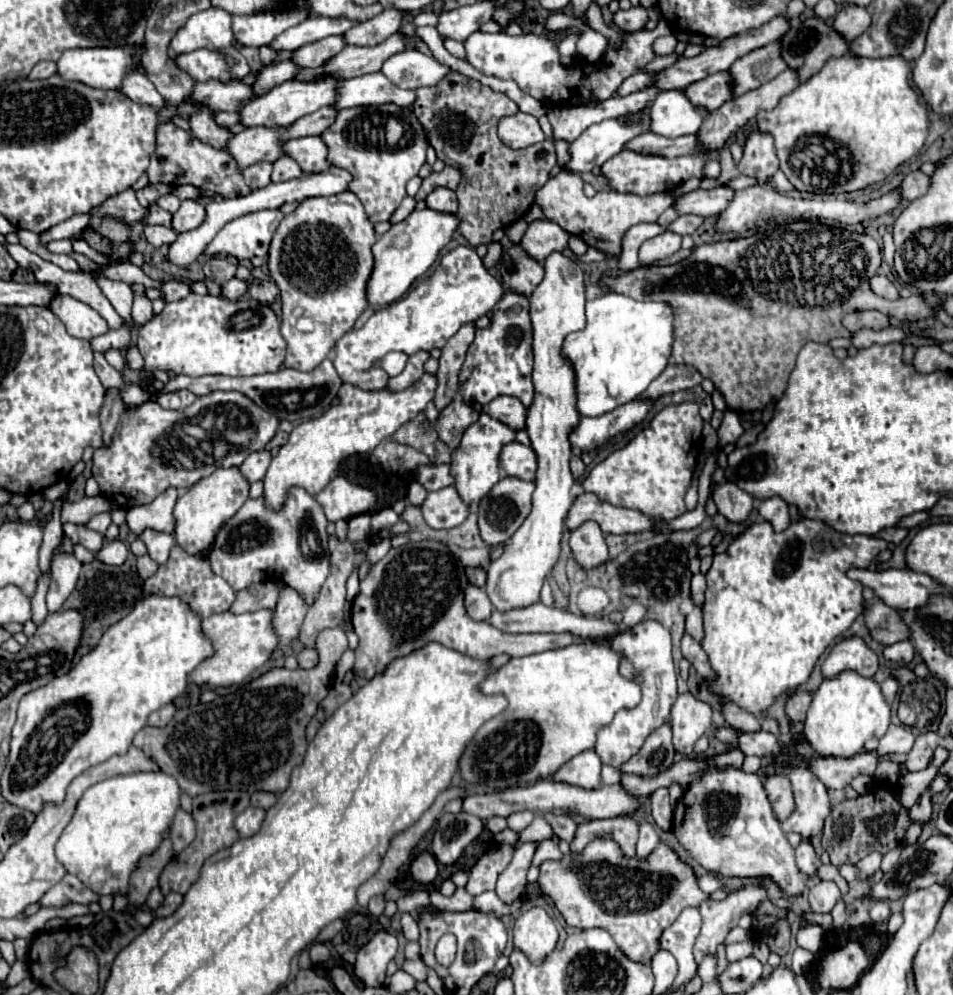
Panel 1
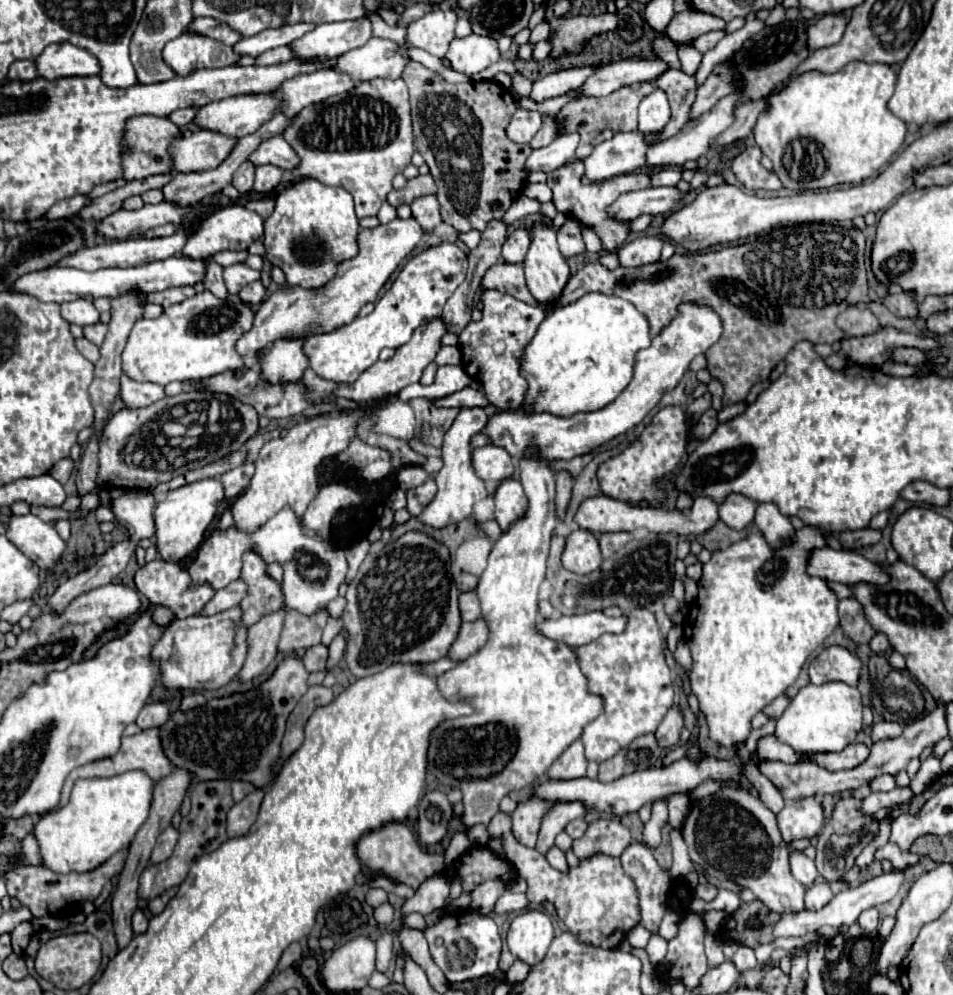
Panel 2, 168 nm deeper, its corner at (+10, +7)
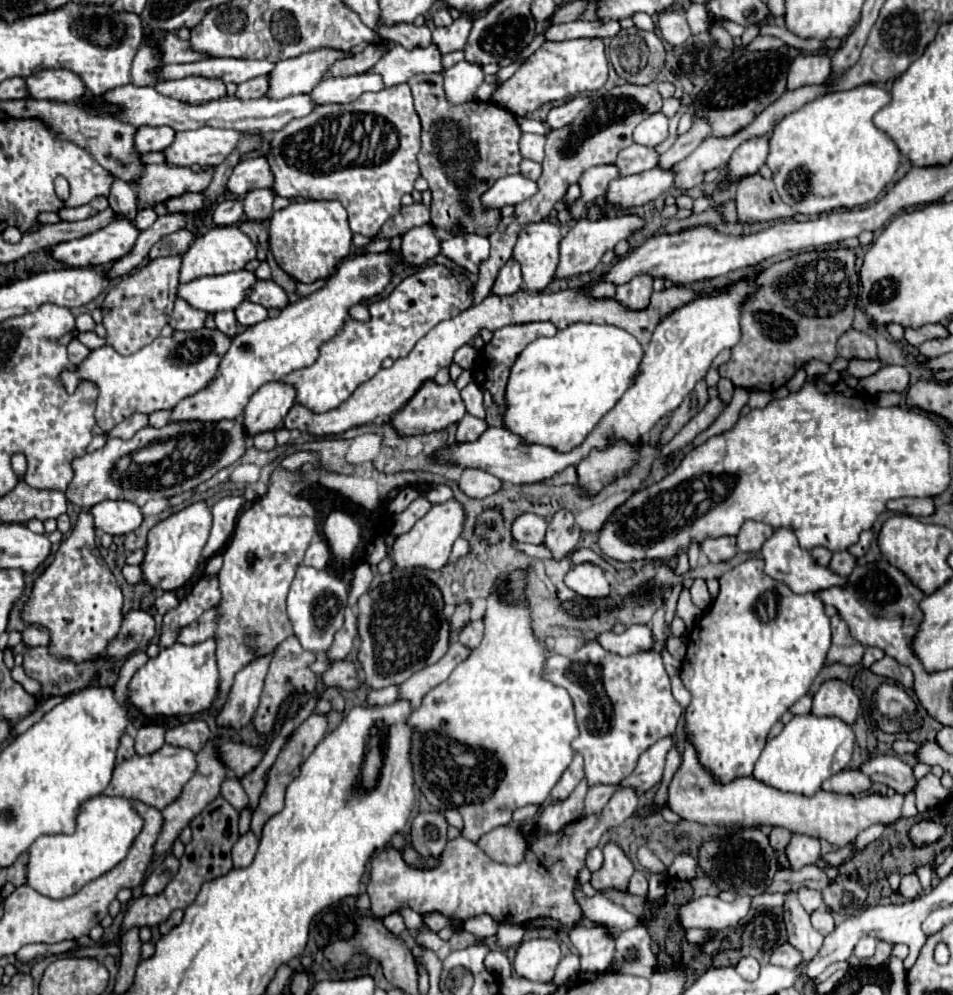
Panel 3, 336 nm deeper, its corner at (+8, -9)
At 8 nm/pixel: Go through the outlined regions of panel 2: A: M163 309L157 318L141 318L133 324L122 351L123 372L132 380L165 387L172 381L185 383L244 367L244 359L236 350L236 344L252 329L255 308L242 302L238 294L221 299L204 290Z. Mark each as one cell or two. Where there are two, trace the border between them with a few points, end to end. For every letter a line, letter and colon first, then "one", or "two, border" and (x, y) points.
A: one

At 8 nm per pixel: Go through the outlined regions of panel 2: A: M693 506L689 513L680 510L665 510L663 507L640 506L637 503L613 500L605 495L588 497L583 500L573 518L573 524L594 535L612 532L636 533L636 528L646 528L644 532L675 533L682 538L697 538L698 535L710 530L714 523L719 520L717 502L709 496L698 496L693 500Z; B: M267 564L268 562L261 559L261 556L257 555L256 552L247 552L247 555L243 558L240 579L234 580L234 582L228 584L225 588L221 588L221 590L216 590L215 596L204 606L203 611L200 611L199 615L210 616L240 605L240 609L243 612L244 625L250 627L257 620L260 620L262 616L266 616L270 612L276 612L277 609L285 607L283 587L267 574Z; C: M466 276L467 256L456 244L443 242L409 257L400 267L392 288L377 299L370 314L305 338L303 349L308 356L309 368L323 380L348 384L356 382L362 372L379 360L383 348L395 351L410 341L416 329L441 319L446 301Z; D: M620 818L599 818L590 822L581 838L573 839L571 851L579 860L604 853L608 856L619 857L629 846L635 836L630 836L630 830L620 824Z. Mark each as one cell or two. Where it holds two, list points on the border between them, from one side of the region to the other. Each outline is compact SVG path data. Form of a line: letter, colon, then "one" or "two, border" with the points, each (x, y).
A: one
B: two, border (240, 579), (247, 586), (247, 593), (239, 604)
C: one
D: one

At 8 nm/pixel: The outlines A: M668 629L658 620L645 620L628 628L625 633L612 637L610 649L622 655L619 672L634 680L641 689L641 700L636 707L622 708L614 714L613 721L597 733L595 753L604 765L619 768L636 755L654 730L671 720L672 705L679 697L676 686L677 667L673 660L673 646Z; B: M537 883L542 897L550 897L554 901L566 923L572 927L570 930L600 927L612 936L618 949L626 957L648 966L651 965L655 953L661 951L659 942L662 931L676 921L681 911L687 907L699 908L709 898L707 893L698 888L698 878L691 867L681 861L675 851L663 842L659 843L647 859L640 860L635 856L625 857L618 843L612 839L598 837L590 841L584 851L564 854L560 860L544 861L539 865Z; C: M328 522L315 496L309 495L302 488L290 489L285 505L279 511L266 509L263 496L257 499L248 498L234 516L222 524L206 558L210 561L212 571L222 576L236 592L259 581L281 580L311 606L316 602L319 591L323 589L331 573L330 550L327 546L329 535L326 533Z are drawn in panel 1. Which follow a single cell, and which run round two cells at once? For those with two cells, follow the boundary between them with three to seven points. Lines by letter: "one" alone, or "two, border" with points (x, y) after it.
A: one
B: one
C: one

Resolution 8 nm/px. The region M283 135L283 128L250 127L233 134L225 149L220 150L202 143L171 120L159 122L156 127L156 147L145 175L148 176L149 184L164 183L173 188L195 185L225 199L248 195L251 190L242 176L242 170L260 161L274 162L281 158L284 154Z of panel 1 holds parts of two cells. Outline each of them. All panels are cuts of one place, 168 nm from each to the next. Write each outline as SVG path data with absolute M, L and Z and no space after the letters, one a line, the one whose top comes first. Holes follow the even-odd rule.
M171 120L159 122L156 127L156 147L150 156L145 175L148 176L149 184L164 183L173 188L180 185L195 185L225 199L248 195L251 192L249 184L246 184L242 176L242 170L238 169L226 150L215 149L207 143L202 143L193 137L191 132L177 127Z
M250 127L233 134L226 145L226 153L234 159L238 169L260 161L274 162L284 154L284 129Z

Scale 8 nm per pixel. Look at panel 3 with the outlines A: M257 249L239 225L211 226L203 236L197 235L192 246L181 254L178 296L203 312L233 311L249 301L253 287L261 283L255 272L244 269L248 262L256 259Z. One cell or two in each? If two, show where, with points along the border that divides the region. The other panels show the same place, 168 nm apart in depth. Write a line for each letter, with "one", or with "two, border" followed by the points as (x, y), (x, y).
A: two, border (243, 269), (221, 274), (203, 275), (180, 283)

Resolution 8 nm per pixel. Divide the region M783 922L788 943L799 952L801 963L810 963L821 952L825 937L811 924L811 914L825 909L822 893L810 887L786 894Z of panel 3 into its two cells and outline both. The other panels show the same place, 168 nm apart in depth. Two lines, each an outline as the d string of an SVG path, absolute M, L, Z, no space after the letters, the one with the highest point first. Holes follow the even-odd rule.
M804 887L797 891L797 897L808 914L826 908L822 893L819 890Z
M797 893L786 894L783 904L783 922L788 935L788 943L799 952L801 963L810 963L821 952L825 937L811 924L811 914L801 906Z

